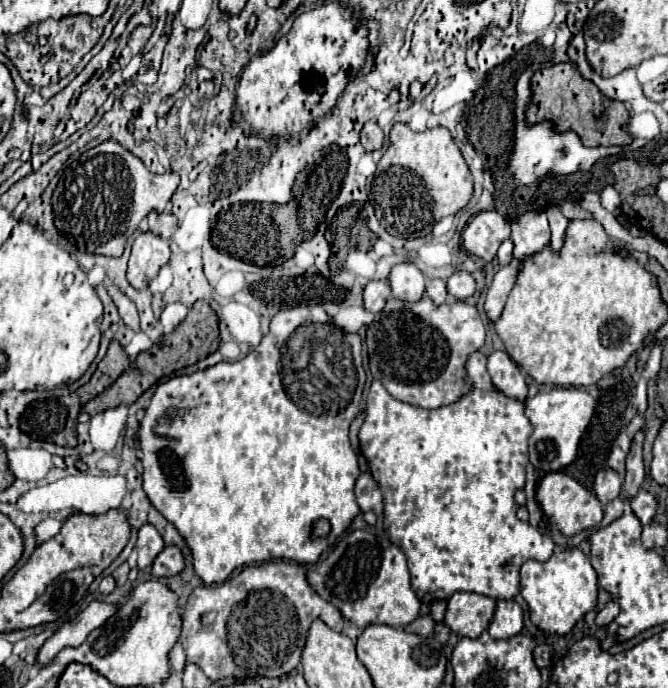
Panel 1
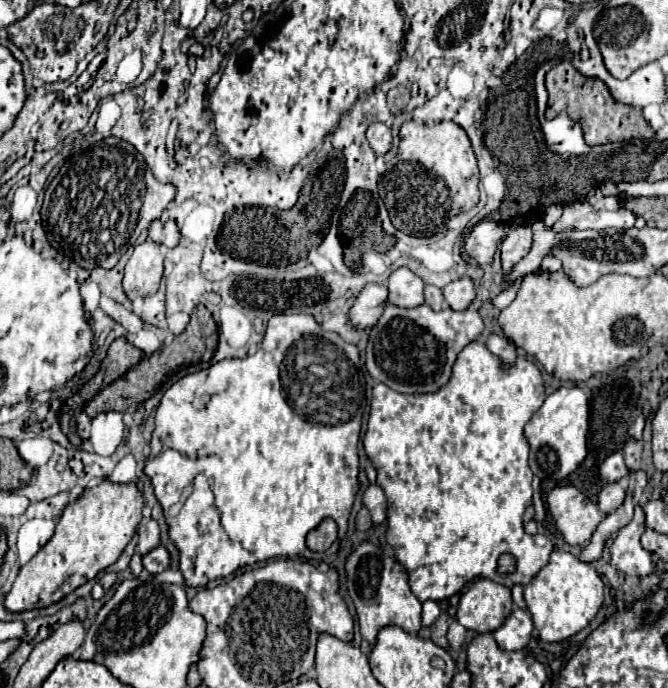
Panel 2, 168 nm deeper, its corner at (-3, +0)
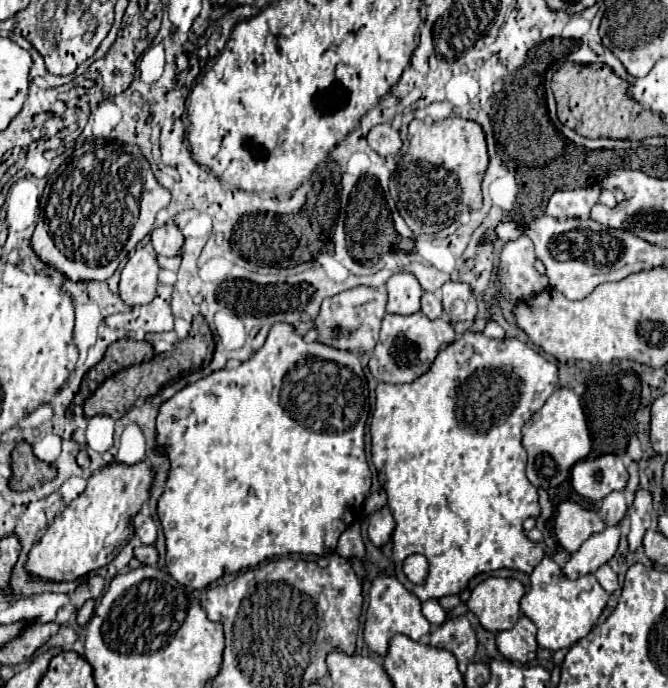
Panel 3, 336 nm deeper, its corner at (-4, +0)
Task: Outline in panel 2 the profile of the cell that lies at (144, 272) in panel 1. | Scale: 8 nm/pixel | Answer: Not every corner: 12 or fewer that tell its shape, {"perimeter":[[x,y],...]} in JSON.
{"perimeter":[[135,245],[123,275],[131,301],[153,295],[163,277],[163,249]]}

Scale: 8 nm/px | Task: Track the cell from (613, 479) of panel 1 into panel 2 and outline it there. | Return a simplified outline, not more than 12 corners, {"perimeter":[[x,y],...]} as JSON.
{"perimeter":[[607,483],[599,493],[605,515],[617,511],[625,499],[619,483]]}

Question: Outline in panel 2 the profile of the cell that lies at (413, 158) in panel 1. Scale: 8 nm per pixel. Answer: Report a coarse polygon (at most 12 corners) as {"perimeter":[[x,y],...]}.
{"perimeter":[[405,121],[379,193],[391,223],[443,233],[479,203],[463,127]]}

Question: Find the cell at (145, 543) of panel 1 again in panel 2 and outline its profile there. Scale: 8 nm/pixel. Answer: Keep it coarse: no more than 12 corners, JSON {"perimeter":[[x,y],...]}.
{"perimeter":[[157,521],[141,523],[137,547],[143,555],[159,545]]}

